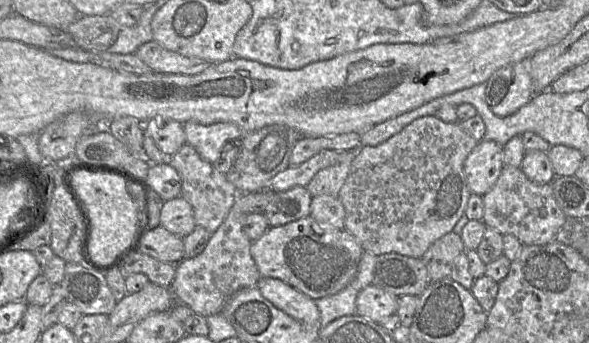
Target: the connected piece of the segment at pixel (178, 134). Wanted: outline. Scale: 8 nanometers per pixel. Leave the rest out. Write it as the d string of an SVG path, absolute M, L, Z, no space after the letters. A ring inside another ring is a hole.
M149 120L144 123L144 129L166 158L172 157L186 144L184 126L180 122L171 120Z

